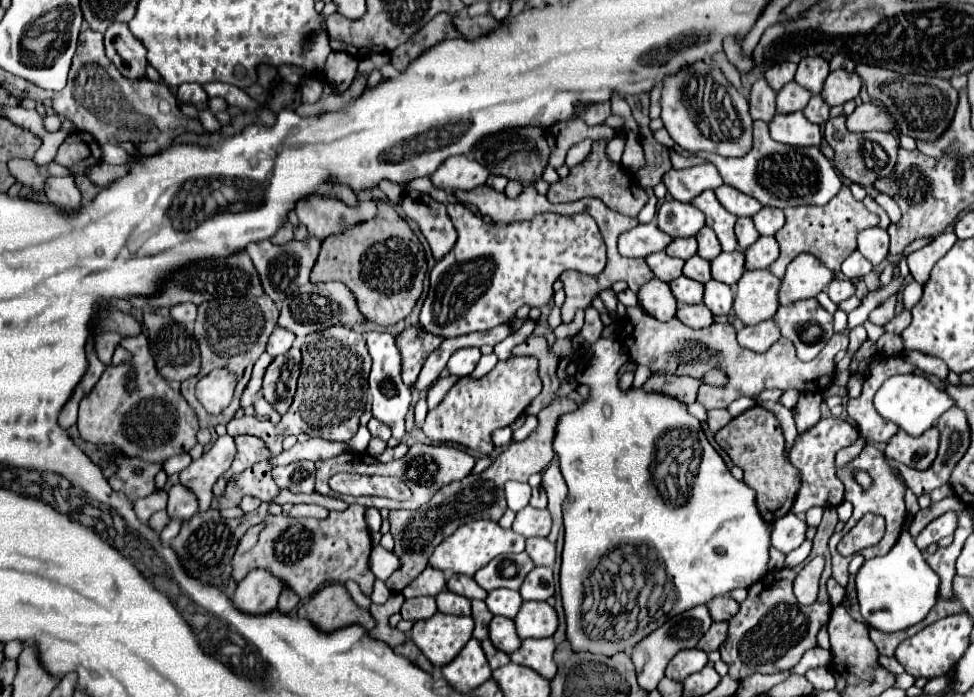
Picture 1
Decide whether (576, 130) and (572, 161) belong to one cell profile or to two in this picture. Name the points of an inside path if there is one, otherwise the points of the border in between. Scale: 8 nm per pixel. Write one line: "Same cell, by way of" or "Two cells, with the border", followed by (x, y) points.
Two cells, with the border (566, 163), (567, 153), (569, 152), (569, 149), (573, 147), (573, 145), (579, 144), (581, 141), (584, 140), (593, 140), (594, 142)

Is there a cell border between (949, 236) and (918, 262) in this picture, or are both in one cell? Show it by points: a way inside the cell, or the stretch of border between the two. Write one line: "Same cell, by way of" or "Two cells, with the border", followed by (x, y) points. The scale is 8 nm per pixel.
Same cell, by way of (922, 264)

